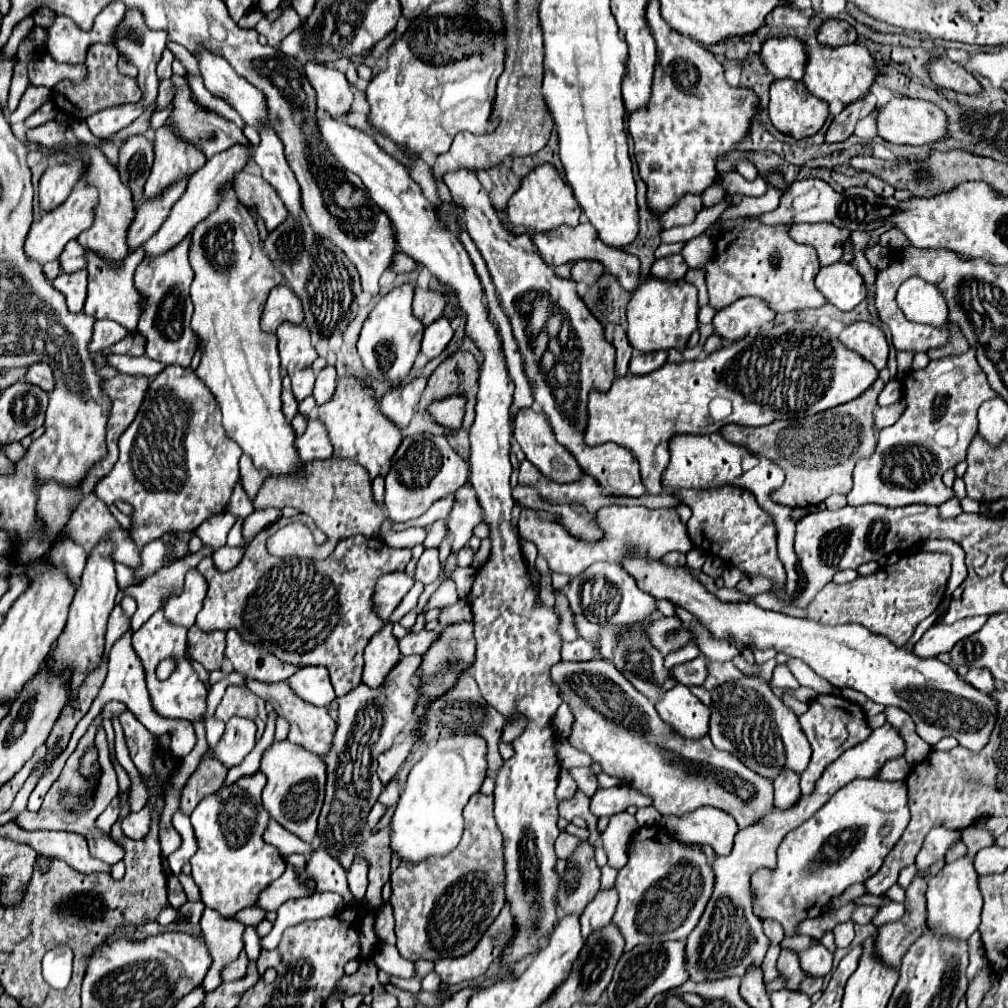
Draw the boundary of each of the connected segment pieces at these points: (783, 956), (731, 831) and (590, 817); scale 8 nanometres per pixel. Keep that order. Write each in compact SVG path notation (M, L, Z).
M782 949L778 957L778 973L784 979L784 987L790 991L798 989L798 983L808 976L798 967L798 957L790 949Z
M700 807L684 819L664 817L664 829L670 837L684 843L708 843L718 857L730 855L738 825L734 817L713 807Z
M566 799L566 801L560 801L558 805L558 813L560 817L564 817L566 821L572 821L574 817L581 816L588 823L588 829L590 830L590 837L588 841L595 845L596 841L599 840L600 835L597 831L598 818L593 815L589 809L590 802L578 801L578 799Z

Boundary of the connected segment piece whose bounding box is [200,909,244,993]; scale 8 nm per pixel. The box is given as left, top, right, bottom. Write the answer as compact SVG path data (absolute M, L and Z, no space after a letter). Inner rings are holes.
M204 909L200 919L200 929L206 939L206 947L212 955L212 967L202 983L204 993L210 993L220 985L220 969L232 963L244 949L244 925L234 925L236 921L224 919L218 911Z

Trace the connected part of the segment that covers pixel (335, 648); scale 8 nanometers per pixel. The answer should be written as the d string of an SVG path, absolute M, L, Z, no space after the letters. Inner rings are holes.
M282 517L270 527L266 527L264 531L260 531L248 545L240 565L234 567L232 571L220 573L214 567L212 557L204 557L198 563L198 571L208 583L208 595L204 599L204 607L198 613L196 625L202 631L236 629L242 635L242 639L246 639L252 645L260 645L262 649L268 649L270 653L274 653L278 659L286 663L324 665L330 671L330 679L336 695L342 697L360 683L364 649L370 637L382 627L382 619L376 615L372 607L372 593L374 593L376 579L390 571L402 571L412 557L410 549L392 549L378 537L366 539L362 535L356 535L356 537L348 537L346 541L340 541L336 551L324 561L298 559L298 557L290 557L290 559L272 557L266 551L266 539L274 529L280 529L284 525L286 519Z

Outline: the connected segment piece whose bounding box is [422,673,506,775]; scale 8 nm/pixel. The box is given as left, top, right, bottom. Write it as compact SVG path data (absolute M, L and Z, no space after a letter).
M464 673L452 691L448 691L446 695L442 695L440 699L430 703L430 707L426 711L426 735L422 737L422 741L430 743L430 741L436 741L438 737L446 737L452 733L478 733L488 743L488 769L494 775L502 767L498 743L500 743L504 725L506 725L506 719L496 709L486 705L486 699L482 697L476 681L468 673Z

